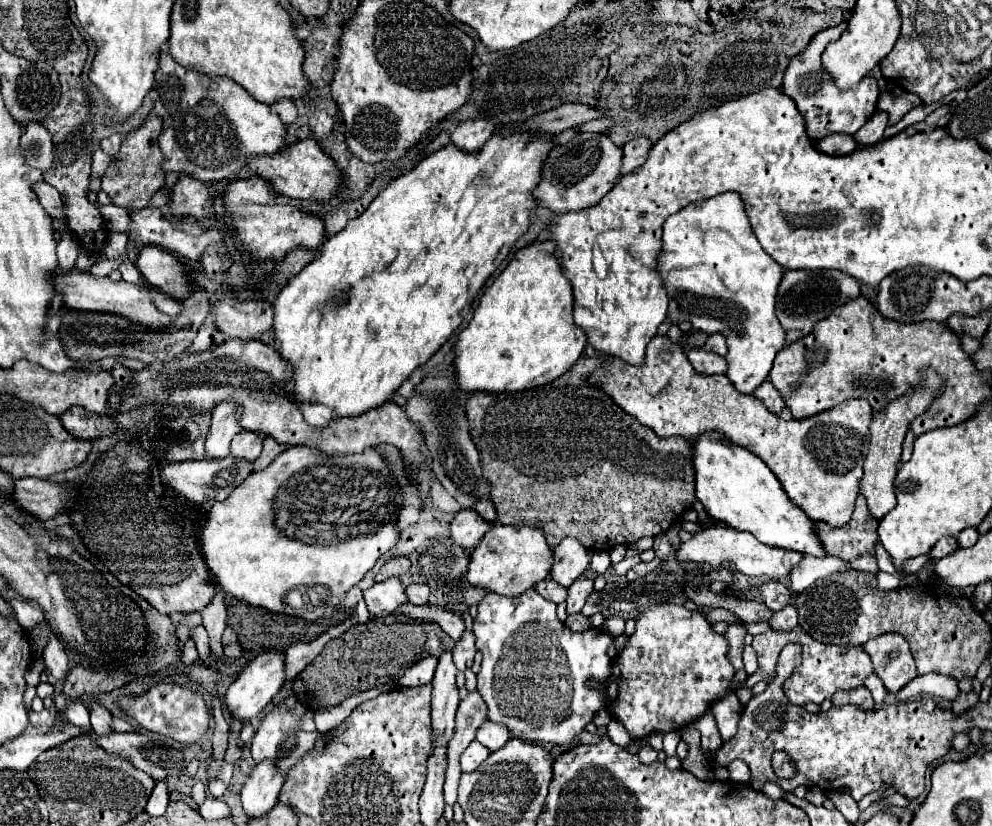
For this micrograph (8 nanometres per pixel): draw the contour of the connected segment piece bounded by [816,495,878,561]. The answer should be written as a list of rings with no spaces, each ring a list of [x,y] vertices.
[[[858,495],[854,515],[844,527],[832,529],[826,523],[816,523],[816,535],[824,551],[844,561],[852,561],[864,553],[874,553],[874,543],[878,539],[876,529],[878,521],[868,515],[862,495]]]

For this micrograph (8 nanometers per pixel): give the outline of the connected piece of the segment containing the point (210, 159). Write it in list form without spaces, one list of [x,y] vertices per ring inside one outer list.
[[[160,53],[160,65],[156,71],[154,91],[158,99],[154,101],[154,113],[162,119],[162,133],[160,133],[160,149],[164,153],[162,171],[166,173],[164,187],[170,189],[180,173],[188,173],[204,183],[216,183],[228,177],[238,175],[242,169],[248,167],[252,157],[260,155],[274,155],[276,151],[284,151],[290,143],[286,141],[286,125],[278,119],[276,113],[268,109],[268,105],[256,101],[246,89],[226,77],[204,77],[192,69],[178,65],[168,53]]]

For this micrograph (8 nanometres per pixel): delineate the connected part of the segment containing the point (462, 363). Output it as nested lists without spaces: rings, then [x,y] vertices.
[[[534,241],[516,251],[516,259],[494,279],[490,289],[482,295],[480,305],[470,325],[456,341],[456,379],[462,391],[522,391],[530,387],[548,385],[564,375],[582,355],[586,347],[586,333],[572,319],[574,293],[570,281],[564,277],[554,255],[554,241]]]

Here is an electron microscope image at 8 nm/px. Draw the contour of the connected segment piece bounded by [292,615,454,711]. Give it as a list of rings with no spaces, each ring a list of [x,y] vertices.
[[[394,615],[372,619],[364,625],[348,629],[340,639],[328,641],[322,653],[296,677],[292,689],[306,709],[320,711],[342,703],[352,693],[392,683],[424,655],[438,657],[452,647],[454,641],[448,639],[448,635],[436,623],[424,623]]]

